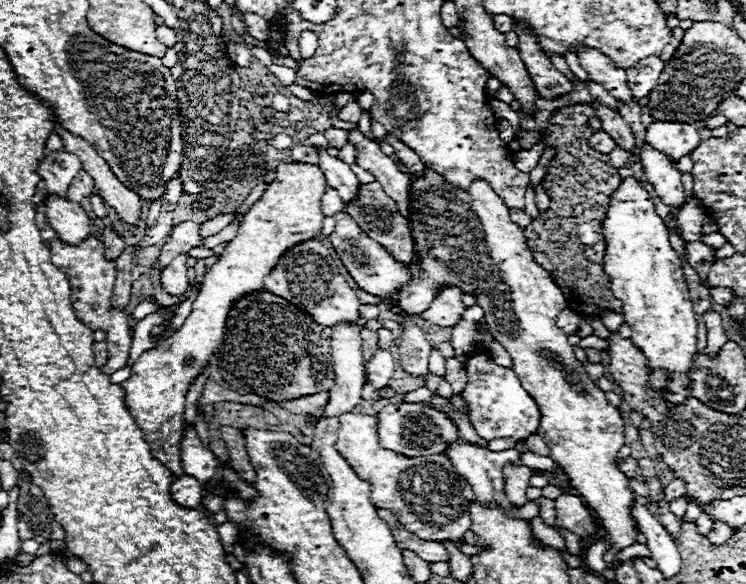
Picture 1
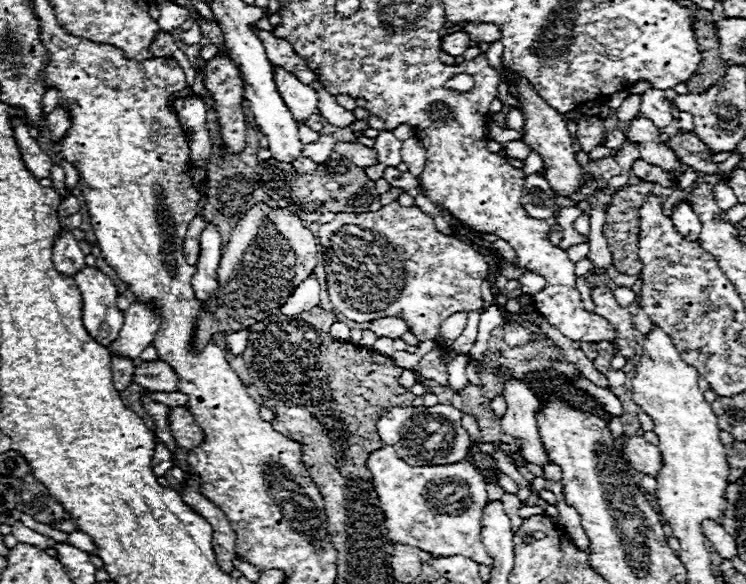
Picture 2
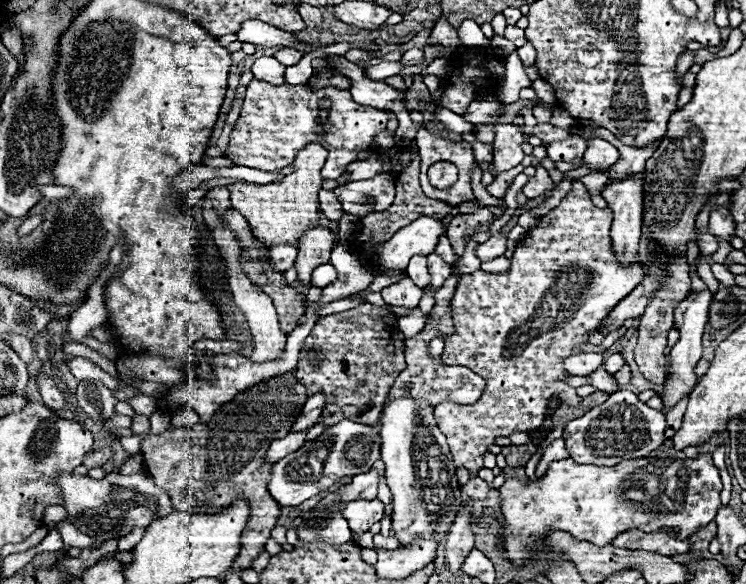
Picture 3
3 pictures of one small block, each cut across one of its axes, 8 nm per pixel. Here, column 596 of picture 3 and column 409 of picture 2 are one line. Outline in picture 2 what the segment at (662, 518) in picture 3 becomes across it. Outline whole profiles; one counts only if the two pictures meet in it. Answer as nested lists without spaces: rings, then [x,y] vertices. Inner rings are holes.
[[[388,444],[372,452],[368,460],[380,510],[386,514],[388,540],[416,546],[432,556],[468,556],[476,564],[492,566],[492,556],[480,538],[480,518],[488,504],[486,482],[468,460],[442,466],[408,466]]]

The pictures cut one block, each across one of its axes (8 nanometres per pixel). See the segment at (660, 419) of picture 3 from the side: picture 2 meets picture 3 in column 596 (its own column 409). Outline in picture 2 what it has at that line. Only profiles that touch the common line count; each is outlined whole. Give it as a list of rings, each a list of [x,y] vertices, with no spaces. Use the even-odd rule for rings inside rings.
[[[450,404],[436,406],[408,406],[408,408],[390,408],[378,422],[376,430],[384,444],[394,446],[400,460],[412,466],[436,466],[436,464],[454,464],[468,458],[470,450],[478,446],[482,452],[492,454],[492,444],[476,444],[462,426],[462,412]]]

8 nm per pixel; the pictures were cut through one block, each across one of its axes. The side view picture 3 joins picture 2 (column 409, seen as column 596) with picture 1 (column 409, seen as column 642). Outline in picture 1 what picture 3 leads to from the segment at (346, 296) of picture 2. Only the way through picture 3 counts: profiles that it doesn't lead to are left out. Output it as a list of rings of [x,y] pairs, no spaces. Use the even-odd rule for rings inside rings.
[[[336,212],[334,214],[336,220],[336,228],[330,234],[330,242],[334,246],[334,250],[338,252],[342,264],[346,266],[346,270],[350,272],[350,276],[354,278],[354,282],[368,294],[380,296],[380,298],[390,298],[392,294],[396,294],[408,280],[410,280],[410,270],[408,266],[396,262],[392,256],[388,256],[388,252],[384,248],[380,248],[380,244],[376,244],[368,234],[364,234],[356,220],[346,214],[346,212]]]

